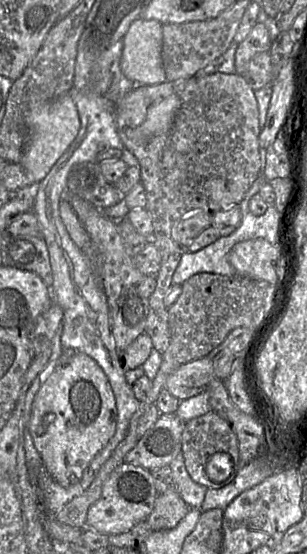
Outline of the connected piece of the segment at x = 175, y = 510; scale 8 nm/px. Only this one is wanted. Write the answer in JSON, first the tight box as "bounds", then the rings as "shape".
{"bounds":[146,487,189,531],"shape":[[[173,487],[158,494],[154,507],[146,521],[152,531],[168,530],[176,527],[186,516],[189,507]]]}

